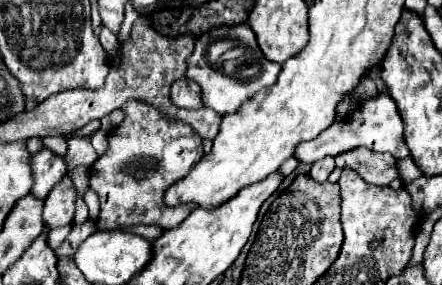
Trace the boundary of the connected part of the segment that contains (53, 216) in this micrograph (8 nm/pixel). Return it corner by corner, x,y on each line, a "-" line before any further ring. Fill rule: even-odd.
66,175
48,195
46,203
44,203
44,223
48,229
52,227
62,227
72,223
74,217
74,201
76,201
76,191
74,185
70,181
70,177

